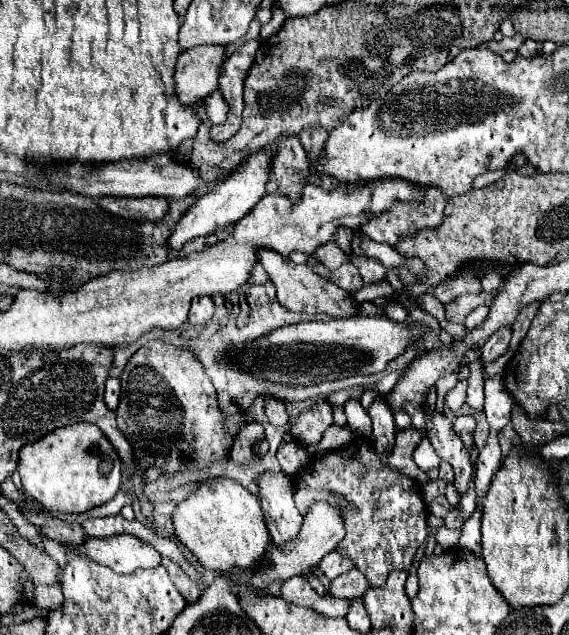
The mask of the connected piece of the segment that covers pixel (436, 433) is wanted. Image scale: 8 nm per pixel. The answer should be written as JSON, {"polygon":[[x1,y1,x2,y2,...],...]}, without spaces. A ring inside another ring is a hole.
{"polygon":[[434,408,432,420,428,422,428,438,440,456,440,460,448,462,454,470,454,488,458,498,464,498,468,492,468,486,472,482,474,474,474,462,470,456,470,448,464,446,464,442,456,436,452,422,444,416,438,414]]}

